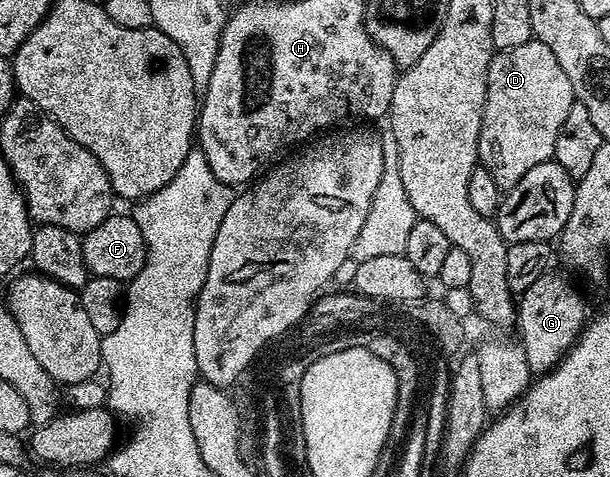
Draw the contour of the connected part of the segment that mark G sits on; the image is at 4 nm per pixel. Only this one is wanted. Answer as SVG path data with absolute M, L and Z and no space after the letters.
M549 270L541 274L541 278L537 278L529 290L517 296L517 336L527 355L532 374L550 372L560 364L563 355L573 347L589 319L587 304L578 286L566 276L566 271L563 272Z

